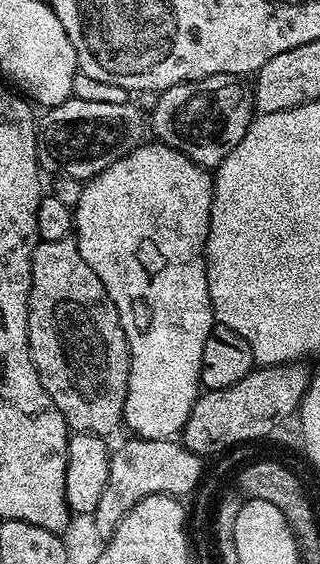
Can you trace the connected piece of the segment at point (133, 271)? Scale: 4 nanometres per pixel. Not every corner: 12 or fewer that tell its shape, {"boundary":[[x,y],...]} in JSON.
{"boundary":[[142,143],[84,181],[129,343],[124,427],[171,440],[215,326],[213,176]]}

